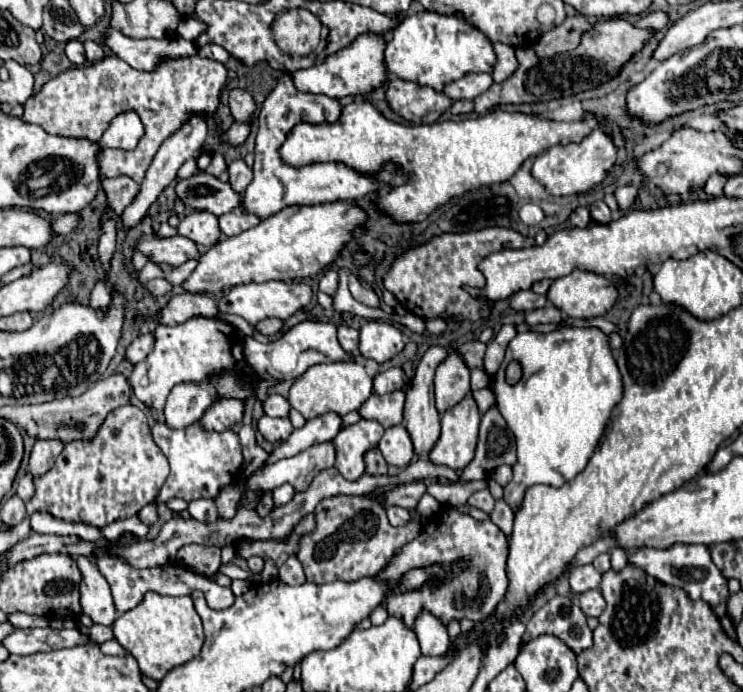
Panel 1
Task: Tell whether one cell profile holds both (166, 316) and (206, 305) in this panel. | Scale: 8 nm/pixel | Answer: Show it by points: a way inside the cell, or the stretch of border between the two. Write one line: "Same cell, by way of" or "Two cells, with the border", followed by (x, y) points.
Same cell, by way of (186, 304)

